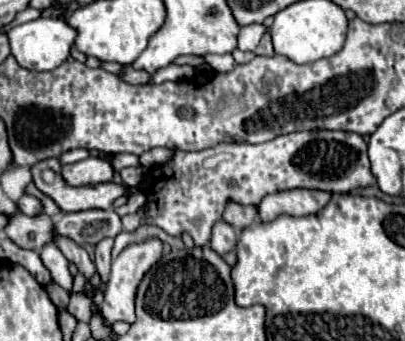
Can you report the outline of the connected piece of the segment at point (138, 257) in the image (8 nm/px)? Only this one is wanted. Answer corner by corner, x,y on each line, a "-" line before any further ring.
149,239
143,243
133,243
129,247
125,247
121,251
121,255
113,261
111,267
111,277
107,283
107,291
105,291
105,299
103,299
103,307
105,309
105,317
109,321
125,321
125,323
135,323
135,295
137,295
137,287
143,279
143,275
159,261
161,257
161,249
163,243
159,239

